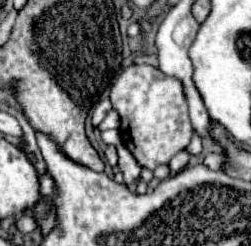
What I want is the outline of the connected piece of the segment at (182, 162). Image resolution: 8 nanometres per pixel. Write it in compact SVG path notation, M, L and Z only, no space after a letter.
M180 151L180 153L176 153L176 155L170 159L170 163L168 163L168 167L170 167L170 173L172 173L172 175L176 175L178 171L182 171L182 169L186 167L188 159L190 159L188 151Z

